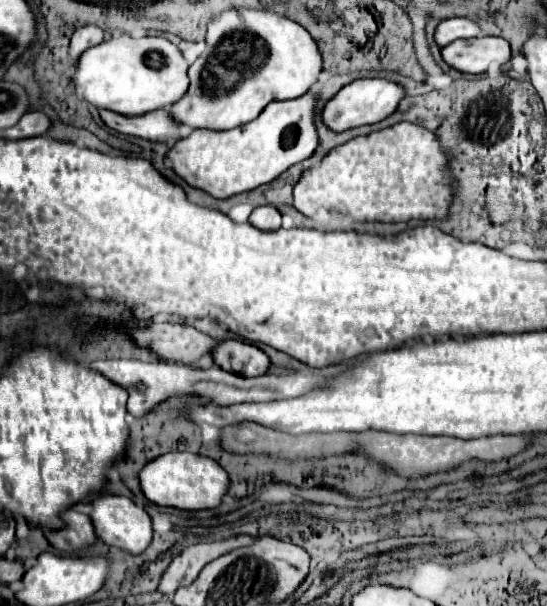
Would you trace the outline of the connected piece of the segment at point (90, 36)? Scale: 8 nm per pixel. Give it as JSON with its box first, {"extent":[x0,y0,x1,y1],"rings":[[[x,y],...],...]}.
{"extent":[69,25,103,65],"rings":[[[89,25],[89,27],[77,29],[73,33],[73,37],[71,37],[71,49],[69,49],[69,57],[71,57],[73,65],[77,65],[77,61],[79,61],[83,51],[87,51],[89,47],[99,45],[101,41],[103,41],[103,31],[99,27]]]}

